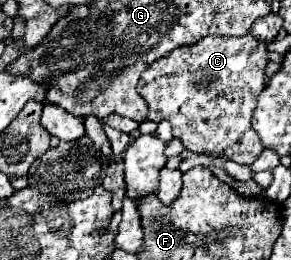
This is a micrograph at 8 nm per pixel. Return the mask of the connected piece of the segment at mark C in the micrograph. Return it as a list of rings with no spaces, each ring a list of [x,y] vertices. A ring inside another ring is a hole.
[[[251,33],[243,37],[205,37],[199,43],[177,47],[165,57],[153,61],[141,75],[137,91],[149,107],[149,121],[169,121],[173,127],[173,137],[191,153],[205,153],[215,157],[225,157],[229,161],[251,165],[263,153],[263,143],[251,127],[253,109],[257,97],[265,87],[265,65],[267,65],[267,43],[261,43]]]

